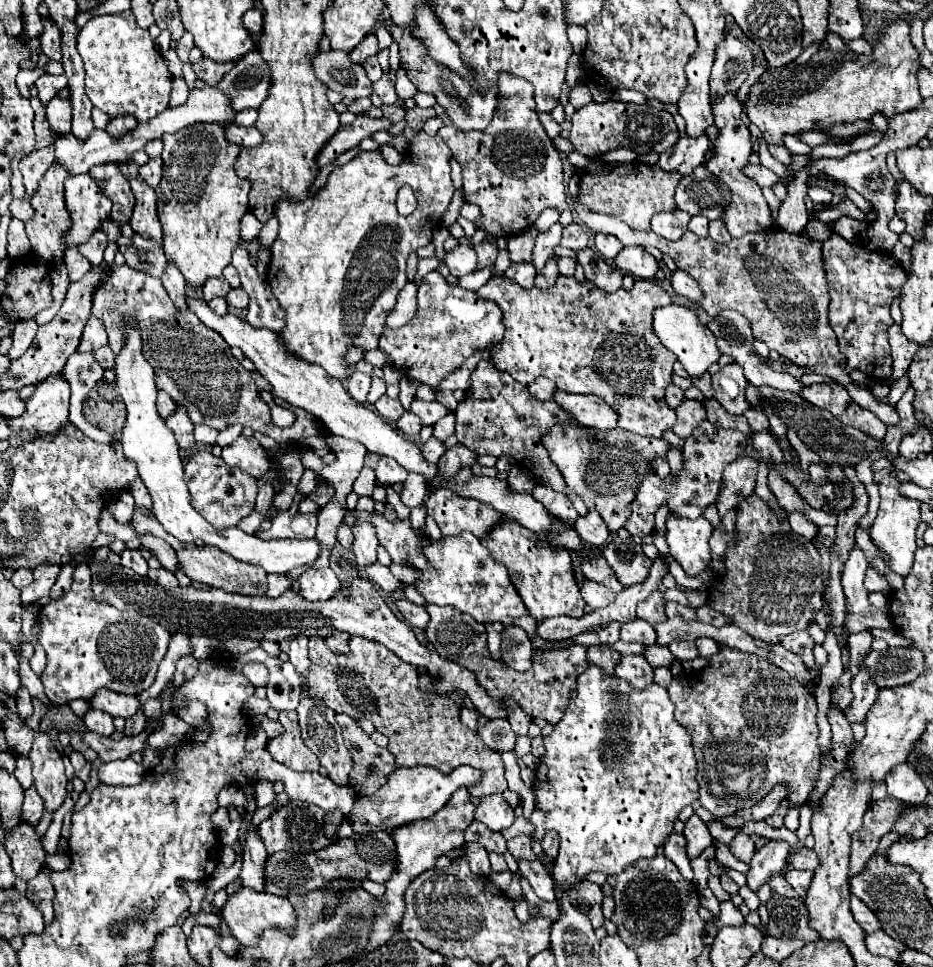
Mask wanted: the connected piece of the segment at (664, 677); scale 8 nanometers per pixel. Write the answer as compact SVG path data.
M658 667L654 669L654 682L662 687L667 687L672 681L673 676L669 668Z

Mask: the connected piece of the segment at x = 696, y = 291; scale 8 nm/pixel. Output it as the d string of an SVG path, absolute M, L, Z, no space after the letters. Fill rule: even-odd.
M676 270L676 272L670 276L670 280L672 280L672 288L674 288L680 296L684 296L684 298L688 298L688 300L692 300L692 302L700 302L700 300L704 298L700 286L690 278L690 274L686 274L686 272L682 272L682 270Z

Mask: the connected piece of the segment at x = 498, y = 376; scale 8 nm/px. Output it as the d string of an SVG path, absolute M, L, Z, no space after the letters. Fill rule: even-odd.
M482 358L478 366L470 374L470 386L458 404L456 416L456 436L458 442L470 446L476 454L492 454L492 456L510 456L520 468L528 470L538 484L550 486L558 492L566 493L567 487L560 470L548 456L542 438L550 432L552 426L578 426L574 416L570 416L562 406L554 400L542 402L536 400L526 386L516 382L504 370L498 370L490 360Z

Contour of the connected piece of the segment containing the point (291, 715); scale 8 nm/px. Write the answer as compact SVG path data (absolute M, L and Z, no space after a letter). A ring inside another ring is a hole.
M280 712L280 724L284 726L284 734L276 736L268 742L268 750L274 760L298 770L298 772L314 772L320 770L318 758L306 748L302 740L298 723L298 712Z

